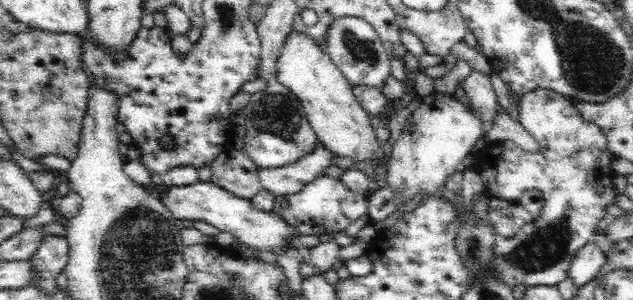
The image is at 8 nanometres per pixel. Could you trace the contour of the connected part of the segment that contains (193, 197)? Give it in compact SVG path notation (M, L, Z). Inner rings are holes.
M198 181L186 187L161 188L161 200L170 208L170 211L186 223L194 220L206 221L217 227L220 232L229 232L234 240L246 244L252 250L266 251L274 255L284 255L292 251L292 239L300 239L300 232L292 227L279 213L273 209L268 211L258 209L249 199L242 199L226 191L214 183Z

